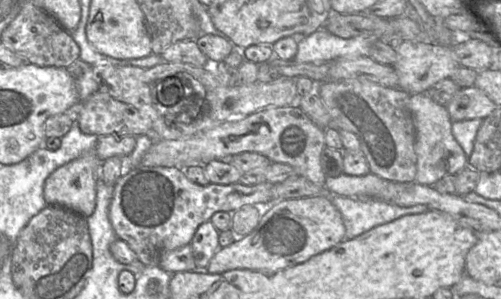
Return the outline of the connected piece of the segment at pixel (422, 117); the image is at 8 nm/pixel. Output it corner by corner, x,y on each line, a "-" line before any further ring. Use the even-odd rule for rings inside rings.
425,93
410,95
409,104
416,129
417,173
415,182
432,186
443,177
456,174
467,167
468,157
452,134
452,120
447,107
435,102

